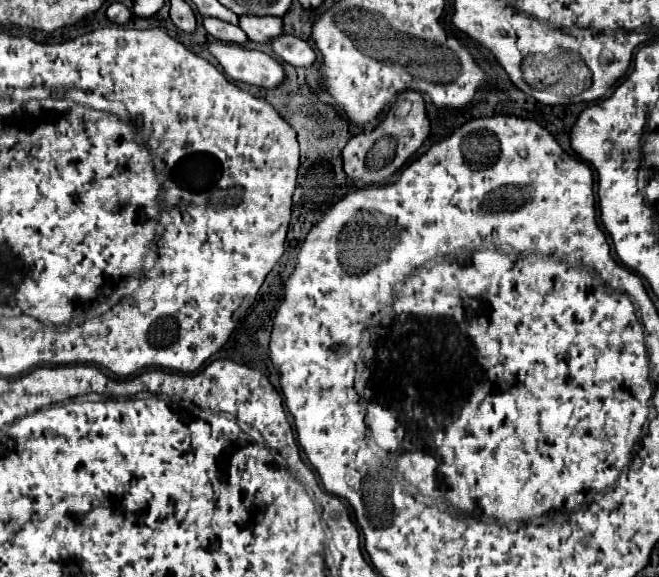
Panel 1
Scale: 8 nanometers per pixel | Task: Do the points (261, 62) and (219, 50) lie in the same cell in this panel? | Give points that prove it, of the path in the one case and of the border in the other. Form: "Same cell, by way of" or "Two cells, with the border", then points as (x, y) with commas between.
Same cell, by way of (240, 57)

